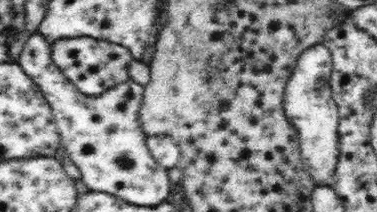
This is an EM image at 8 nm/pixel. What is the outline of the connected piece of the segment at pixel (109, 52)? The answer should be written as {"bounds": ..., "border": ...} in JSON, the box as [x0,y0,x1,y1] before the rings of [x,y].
{"bounds":[51,37,132,96],"border":[[[77,37],[53,41],[51,48],[53,61],[60,67],[63,75],[69,81],[72,81],[77,86],[77,89],[81,90],[81,93],[91,96],[101,95],[101,93],[105,93],[110,87],[129,80],[129,76],[127,76],[127,63],[132,60],[132,57],[125,46],[93,37]]]}

